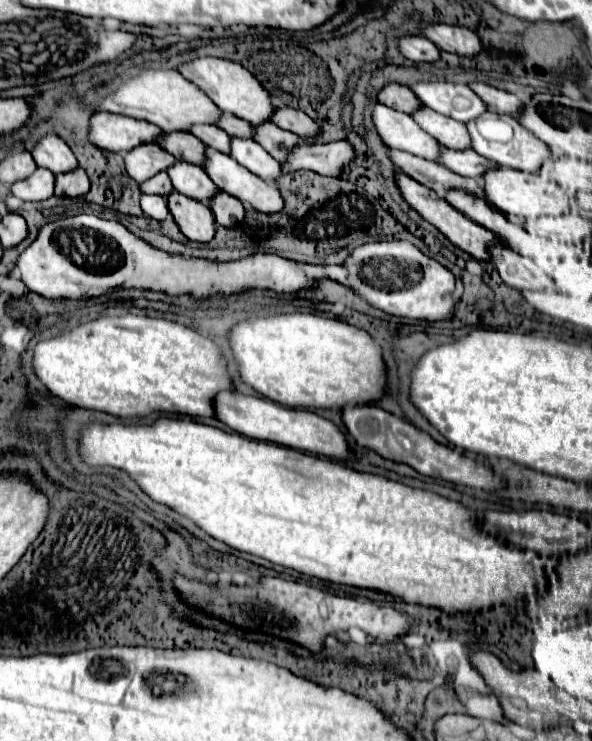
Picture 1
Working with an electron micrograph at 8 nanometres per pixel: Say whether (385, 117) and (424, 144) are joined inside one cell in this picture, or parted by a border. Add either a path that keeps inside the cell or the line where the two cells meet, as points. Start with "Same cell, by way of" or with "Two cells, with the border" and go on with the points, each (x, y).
Same cell, by way of (401, 138)

